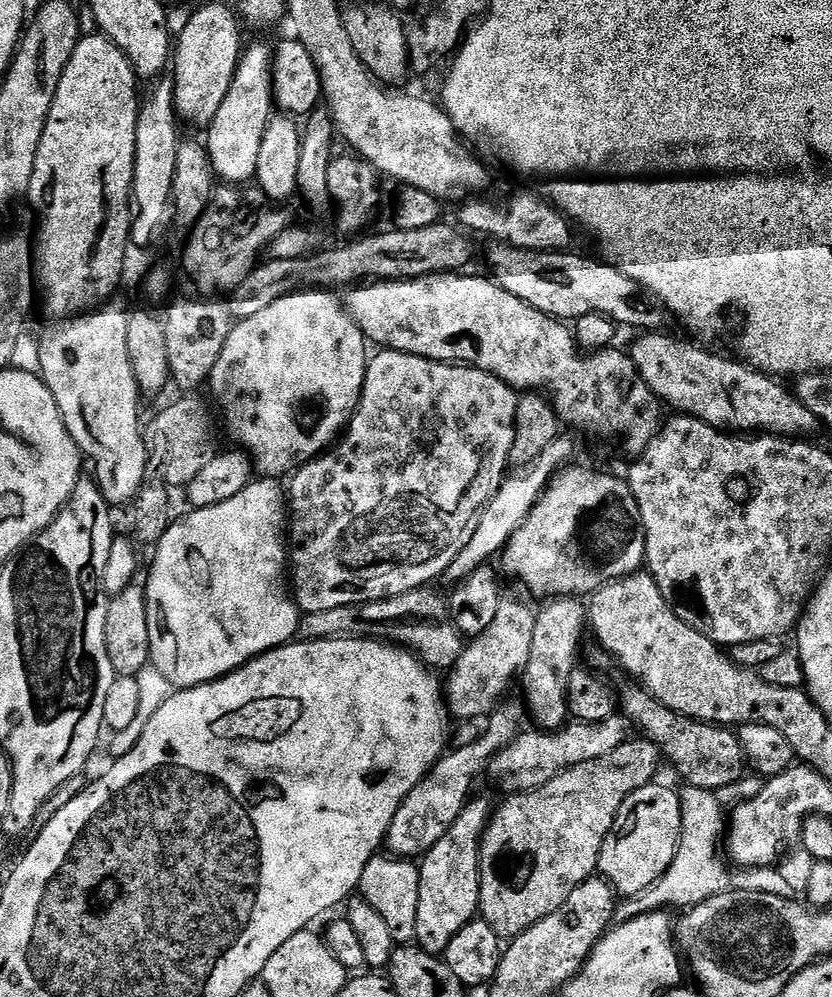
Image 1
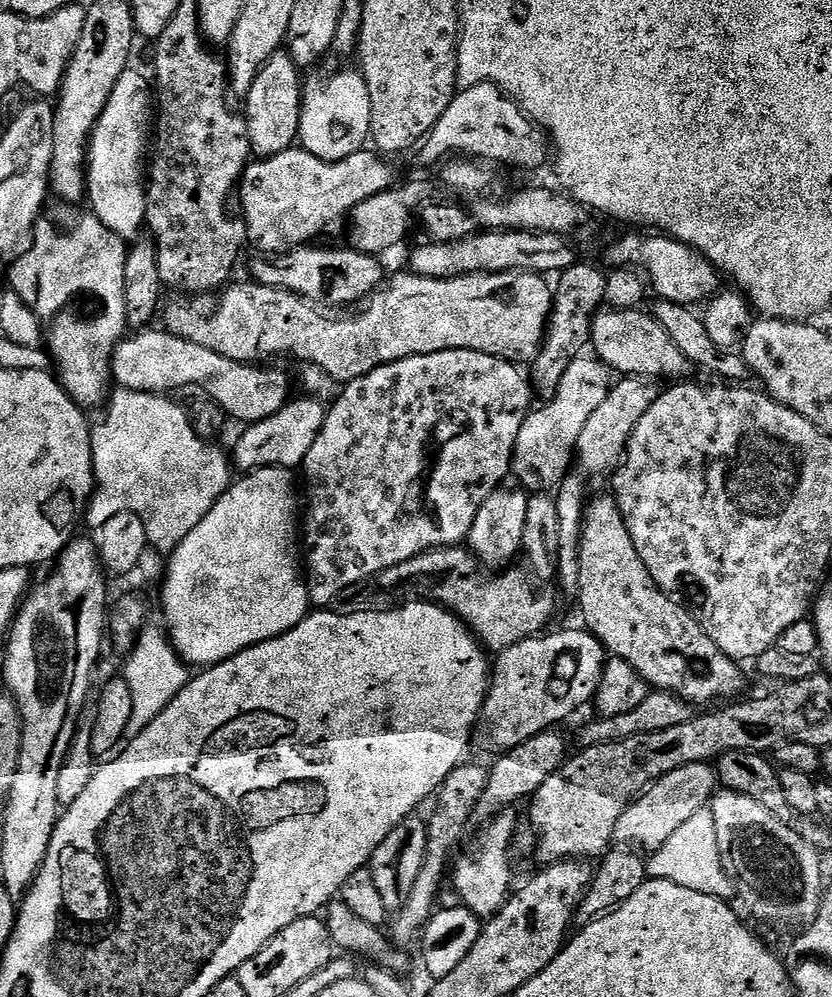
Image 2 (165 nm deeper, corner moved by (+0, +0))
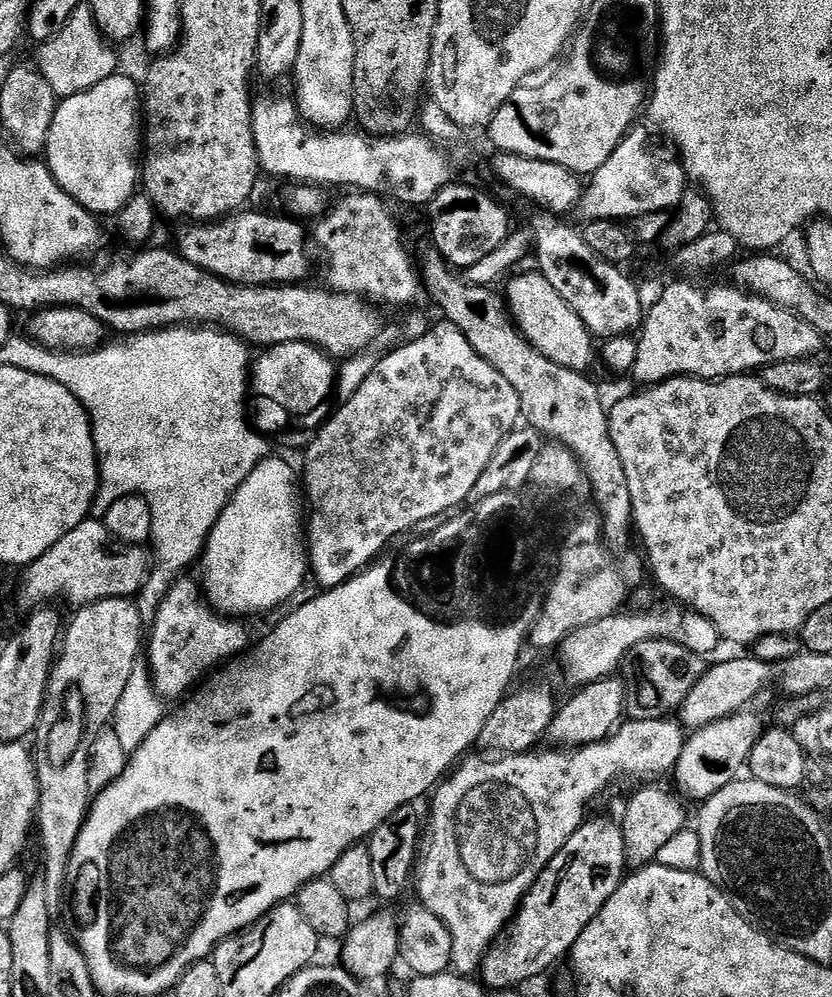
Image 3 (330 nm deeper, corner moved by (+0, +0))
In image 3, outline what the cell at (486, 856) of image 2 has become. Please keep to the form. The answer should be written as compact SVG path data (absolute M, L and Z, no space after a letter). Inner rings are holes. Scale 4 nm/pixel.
M675 719L628 720L627 722L621 723L611 736L607 736L606 739L597 744L588 744L584 748L548 746L545 752L533 750L531 752L504 754L499 758L492 758L496 760L465 759L431 793L432 821L429 824L427 821L426 824L426 843L423 845L422 855L419 857L418 867L414 872L414 892L416 888L417 894L420 895L417 896L419 903L423 904L426 910L430 910L430 914L438 914L438 918L442 918L442 922L446 922L446 928L450 930L450 936L452 938L452 968L459 975L471 977L473 974L479 973L480 963L484 960L484 956L487 954L489 948L505 935L506 929L512 923L512 917L516 914L516 909L520 907L522 898L528 893L532 883L542 874L542 870L546 865L556 857L558 850L562 850L562 846L566 846L566 842L570 837L579 830L580 825L584 823L586 817L589 815L588 807L607 790L608 784L622 779L623 776L629 776L632 780L641 779L640 781L643 781L645 778L660 778L663 772L671 773L675 769L678 758L682 754L682 746L684 745L685 739L685 729L681 728Z

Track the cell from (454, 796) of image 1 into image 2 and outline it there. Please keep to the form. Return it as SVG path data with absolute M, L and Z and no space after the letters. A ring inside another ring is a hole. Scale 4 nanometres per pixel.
M577 628L531 636L495 657L488 697L476 722L477 745L480 743L491 754L509 752L539 732L560 726L556 724L574 715L583 704L593 703L604 673L606 651L597 636Z

